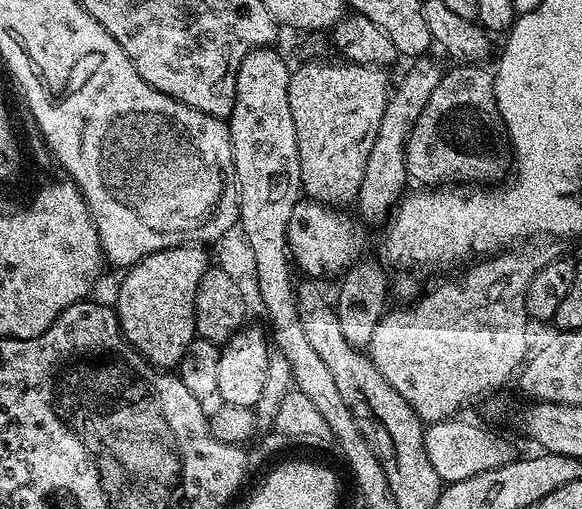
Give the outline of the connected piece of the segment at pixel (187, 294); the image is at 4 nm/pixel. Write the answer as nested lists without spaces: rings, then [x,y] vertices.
[[[192,243],[178,245],[151,253],[142,257],[136,265],[130,266],[119,285],[119,294],[113,300],[115,314],[119,317],[119,326],[131,348],[139,352],[139,356],[146,359],[157,369],[171,371],[178,366],[185,355],[189,343],[195,340],[195,296],[201,279],[208,271],[207,253],[202,244]]]

